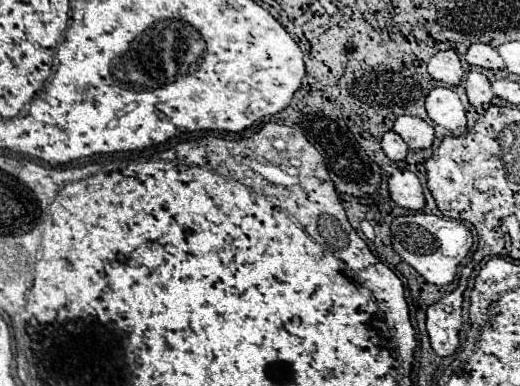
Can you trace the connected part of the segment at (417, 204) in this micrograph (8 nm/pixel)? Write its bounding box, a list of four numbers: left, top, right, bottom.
[389,169,425,211]

